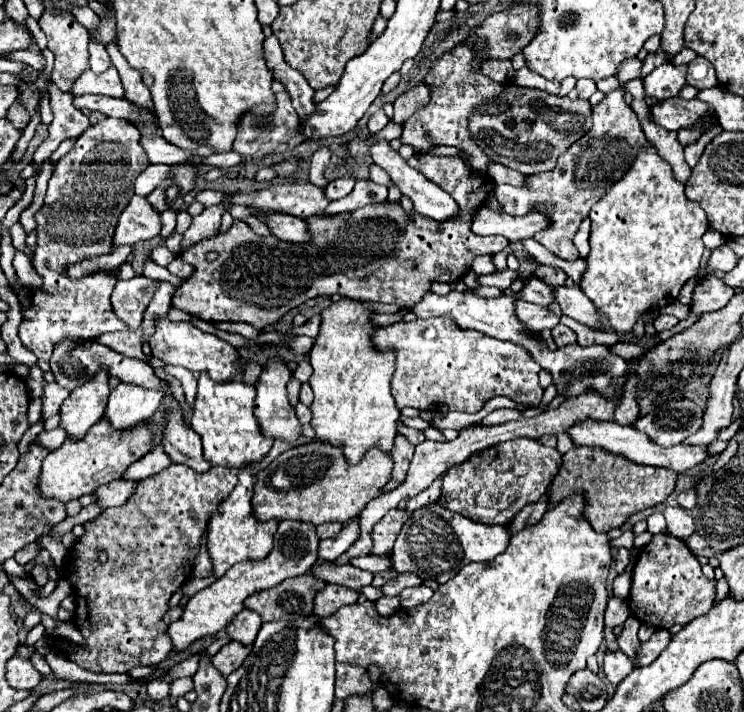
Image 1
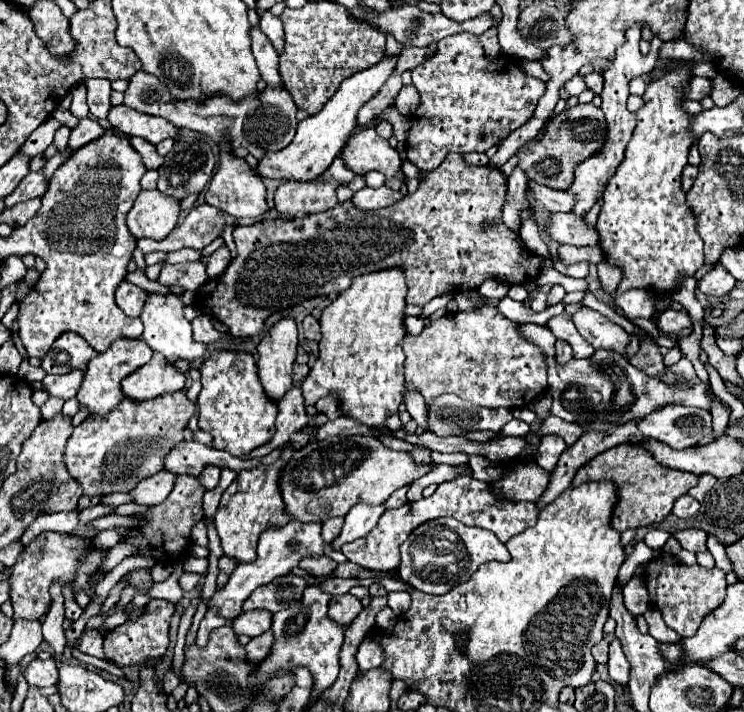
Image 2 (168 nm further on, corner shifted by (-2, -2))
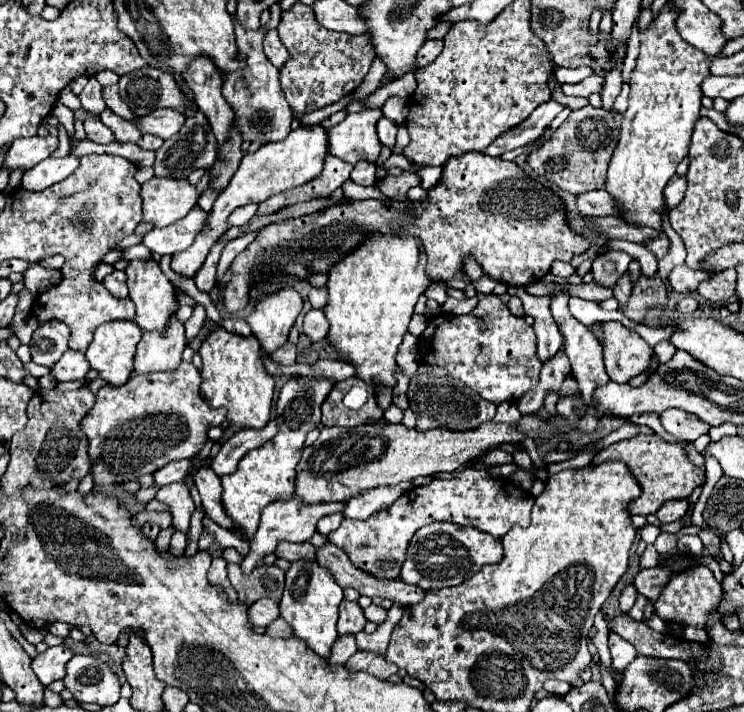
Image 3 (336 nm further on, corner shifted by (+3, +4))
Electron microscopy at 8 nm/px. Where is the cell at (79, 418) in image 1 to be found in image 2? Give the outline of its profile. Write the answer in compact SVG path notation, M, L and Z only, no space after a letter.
M117 338L111 348L107 348L103 354L97 354L89 364L87 364L87 372L85 372L85 380L81 384L81 390L77 394L77 400L87 406L91 410L91 414L107 414L111 412L123 398L123 390L121 390L121 380L131 374L133 370L137 370L139 366L147 364L151 358L153 350L139 338L139 340L131 340L131 338Z

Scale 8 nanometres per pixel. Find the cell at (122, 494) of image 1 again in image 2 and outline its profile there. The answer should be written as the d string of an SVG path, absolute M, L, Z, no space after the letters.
M161 470L159 474L139 482L139 486L131 492L135 496L137 504L145 504L145 506L155 506L159 502L163 502L169 492L173 490L177 474L169 472L169 470Z

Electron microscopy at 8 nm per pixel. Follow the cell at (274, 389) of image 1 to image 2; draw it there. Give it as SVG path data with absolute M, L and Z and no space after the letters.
M281 318L257 344L259 378L273 400L281 400L293 386L291 366L297 354L297 324L293 318Z

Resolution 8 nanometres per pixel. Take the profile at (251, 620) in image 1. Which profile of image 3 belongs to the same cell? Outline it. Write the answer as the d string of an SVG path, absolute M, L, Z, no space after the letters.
M258 600L248 608L248 620L254 628L266 628L272 620L278 618L278 604L274 600Z

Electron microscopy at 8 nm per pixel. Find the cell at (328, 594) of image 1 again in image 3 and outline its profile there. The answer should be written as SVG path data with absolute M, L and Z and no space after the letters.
M344 600L340 604L340 618L338 618L338 634L356 634L364 628L366 618L358 602Z

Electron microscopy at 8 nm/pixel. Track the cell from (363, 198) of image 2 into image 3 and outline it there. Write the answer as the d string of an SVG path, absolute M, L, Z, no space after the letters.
M402 172L400 176L390 176L390 174L388 174L388 176L384 176L384 178L380 178L380 180L374 182L374 186L376 186L384 196L388 196L390 200L396 200L396 198L404 200L408 188L418 186L418 184L420 184L420 178L418 178L414 172Z

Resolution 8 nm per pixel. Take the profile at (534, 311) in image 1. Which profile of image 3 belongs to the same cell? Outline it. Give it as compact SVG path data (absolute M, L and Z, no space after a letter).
M552 294L552 304L550 304L550 310L552 310L552 316L564 336L564 352L566 356L570 358L570 364L572 364L572 372L578 380L578 386L580 386L580 392L584 396L584 402L590 404L592 402L592 392L596 388L596 384L604 384L608 382L608 376L606 376L606 370L604 370L604 360L602 360L602 346L598 342L598 338L584 326L580 324L568 310L568 294Z

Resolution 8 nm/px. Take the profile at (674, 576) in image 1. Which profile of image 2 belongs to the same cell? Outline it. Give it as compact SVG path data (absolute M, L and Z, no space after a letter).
M661 552L659 558L649 562L645 572L645 582L651 602L661 610L665 624L673 628L681 638L693 636L699 624L703 622L703 618L723 604L725 588L727 588L725 572L721 572L719 568L709 570L709 568L701 568L699 564L683 566L677 564L677 560L667 552Z

